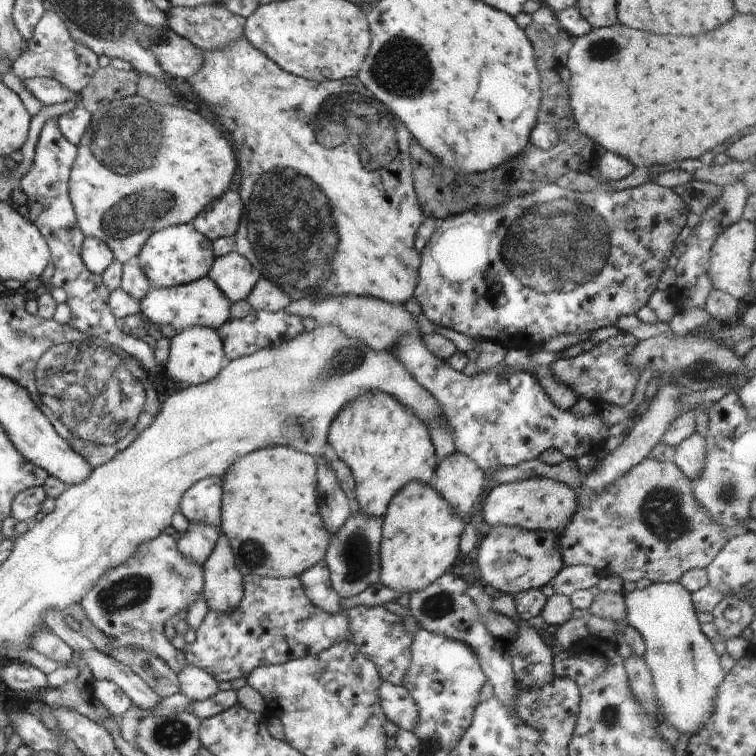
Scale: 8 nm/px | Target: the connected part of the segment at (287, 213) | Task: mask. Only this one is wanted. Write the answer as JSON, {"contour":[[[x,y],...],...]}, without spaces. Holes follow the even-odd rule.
{"contour":[[[244,36],[229,46],[202,52],[203,63],[188,82],[202,104],[211,109],[208,116],[225,132],[236,150],[237,178],[240,178],[240,196],[244,202],[240,236],[234,236],[240,256],[244,256],[262,277],[275,282],[291,300],[358,295],[376,297],[395,305],[407,301],[420,278],[420,253],[413,244],[418,227],[426,219],[413,187],[409,153],[413,138],[408,128],[384,108],[384,104],[368,96],[368,90],[362,88],[358,78],[316,82],[290,74],[254,48]],[[272,168],[294,168],[312,178],[318,188],[292,170],[270,172]],[[328,200],[332,204],[336,230],[330,218]]]}

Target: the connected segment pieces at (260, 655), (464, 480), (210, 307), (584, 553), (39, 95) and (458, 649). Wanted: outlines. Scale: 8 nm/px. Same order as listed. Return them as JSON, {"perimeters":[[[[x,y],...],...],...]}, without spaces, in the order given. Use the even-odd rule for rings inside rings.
{"perimeters":[[[[243,575],[242,600],[230,612],[210,609],[196,632],[194,642],[187,643],[183,655],[188,665],[204,670],[219,683],[236,678],[247,678],[255,669],[264,665],[281,665],[292,659],[320,654],[323,650],[349,638],[349,620],[344,612],[328,614],[320,610],[306,596],[300,577],[261,577]]],[[[460,451],[439,460],[430,484],[455,508],[466,524],[472,517],[476,498],[489,488],[485,472]]],[[[202,277],[194,282],[175,287],[151,287],[139,302],[144,319],[150,325],[172,326],[178,332],[195,326],[216,330],[230,319],[232,302],[210,278]]],[[[646,457],[641,463],[631,468],[625,475],[619,476],[615,483],[608,485],[601,491],[592,492],[583,490],[577,499],[576,512],[573,514],[571,521],[566,528],[562,530],[558,537],[558,545],[561,550],[563,564],[568,565],[590,565],[596,570],[606,570],[612,574],[618,574],[623,581],[638,582],[638,580],[650,580],[652,583],[675,583],[684,573],[690,569],[705,569],[714,560],[714,557],[724,548],[729,541],[727,527],[718,524],[711,514],[695,499],[693,495],[693,482],[680,470],[674,462],[659,461],[652,457]]],[[[48,77],[22,78],[22,82],[43,105],[73,101],[79,109],[81,108],[81,93],[68,89],[56,79],[49,79]]],[[[422,628],[418,629],[413,635],[411,644],[411,665],[408,667],[402,685],[410,691],[418,707],[419,721],[413,733],[423,741],[434,740],[432,750],[439,751],[441,748],[450,750],[472,722],[480,690],[486,682],[487,677],[482,672],[479,660],[467,644],[428,632]],[[432,684],[440,684],[440,690],[437,692],[432,688]]]]}

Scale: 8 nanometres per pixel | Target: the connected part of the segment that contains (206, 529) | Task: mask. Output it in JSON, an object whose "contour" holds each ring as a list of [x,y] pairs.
{"contour":[[[189,523],[188,530],[177,541],[177,547],[185,557],[202,567],[221,534],[219,528],[202,523]]]}

